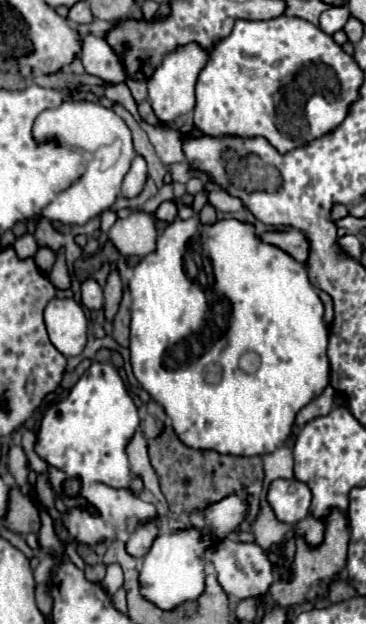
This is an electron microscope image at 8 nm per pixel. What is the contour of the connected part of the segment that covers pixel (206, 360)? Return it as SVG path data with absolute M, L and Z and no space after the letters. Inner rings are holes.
M190 217L188 221L176 219L172 225L166 227L166 231L158 237L158 245L156 249L146 255L132 271L132 277L128 281L130 287L130 295L132 295L132 325L130 325L130 361L132 361L132 369L136 379L140 381L140 385L152 395L154 401L158 401L166 415L172 419L172 427L174 431L180 435L180 441L188 447L196 447L196 449L212 449L212 451L220 451L220 453L230 453L230 455L264 455L264 453L272 453L278 447L282 447L292 431L294 425L294 417L296 413L310 403L316 395L320 395L324 391L324 387L328 385L328 357L326 357L326 345L328 345L328 329L326 323L322 319L324 315L324 307L320 297L316 295L316 291L310 287L308 281L308 273L306 267L302 263L296 263L290 255L284 255L284 251L280 251L278 247L272 247L268 243L262 243L256 235L254 235L254 227L248 223L240 223L236 219L224 219L218 221L214 225L202 225L198 221L198 217ZM192 241L198 241L204 245L204 257L202 263L188 263L190 259L186 257L188 247ZM210 301L220 301L224 303L224 315L218 315L218 327L214 323L214 329L210 325L210 315L214 313L210 307ZM228 321L228 329L226 333L216 333L216 329L220 331L220 323ZM244 351L254 351L260 355L260 367L256 373L248 375L242 373L238 367L238 361L242 357Z

